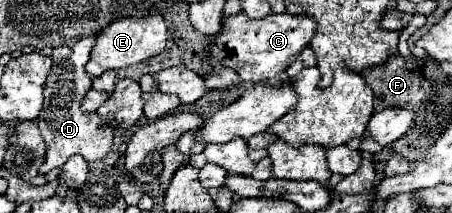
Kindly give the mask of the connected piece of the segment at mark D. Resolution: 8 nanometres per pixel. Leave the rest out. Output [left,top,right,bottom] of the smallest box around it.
[38,36,114,174]

